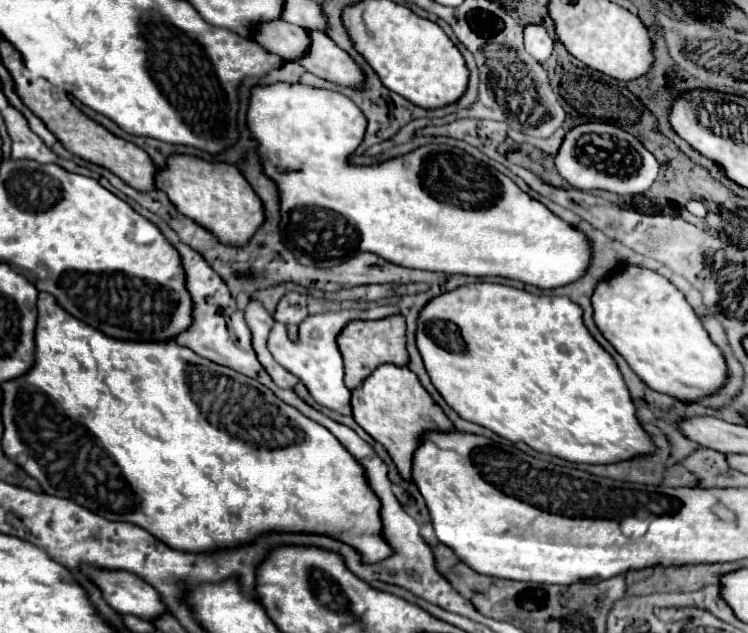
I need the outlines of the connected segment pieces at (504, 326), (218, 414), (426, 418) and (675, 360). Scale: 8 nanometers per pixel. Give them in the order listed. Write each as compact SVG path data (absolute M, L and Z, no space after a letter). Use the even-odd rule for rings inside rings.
M489 282L459 286L451 292L445 292L445 294L431 298L423 306L423 310L419 312L419 318L417 318L417 350L423 358L425 370L431 376L431 382L441 392L445 402L453 410L457 410L457 414L461 414L461 418L475 422L475 424L481 424L481 426L493 430L495 434L499 434L511 442L525 442L527 446L531 446L537 452L559 456L559 458L565 458L569 462L585 462L585 464L613 464L619 460L629 460L635 454L653 452L653 444L651 444L649 436L643 432L643 428L637 422L633 400L629 398L629 390L623 382L623 376L621 376L617 364L589 334L589 330L583 324L583 310L567 296L539 296L539 294L531 294L527 290L519 290L513 286L489 284ZM473 384L479 388L477 392L469 390L469 386L473 386Z
M45 292L39 294L37 310L39 310L39 318L37 318L37 330L35 330L35 366L27 374L19 376L17 380L1 384L1 388L5 390L1 416L3 416L3 426L5 426L5 434L3 434L5 454L11 460L15 460L29 476L33 476L41 484L45 494L71 498L79 506L99 514L105 520L135 524L147 530L149 534L153 534L157 540L167 544L169 548L185 550L191 554L209 554L211 550L215 552L215 550L231 550L231 548L247 546L247 544L253 544L261 534L269 534L269 532L317 534L317 536L335 538L355 548L363 564L377 564L393 554L393 548L387 544L381 532L381 516L379 516L381 502L377 494L373 492L373 488L369 486L369 478L363 466L353 458L353 454L349 454L349 450L345 450L345 446L341 446L341 442L325 426L313 422L311 418L303 416L297 408L279 400L269 388L265 388L257 380L247 378L215 362L209 362L205 358L197 358L197 354L193 354L189 348L177 346L175 340L151 344L151 342L123 342L123 340L107 338L99 330L93 330L85 326L83 322L77 322L77 318L61 310L55 298Z
M395 364L377 366L377 370L373 370L371 376L367 376L363 384L353 390L351 406L355 422L385 446L403 478L411 478L411 454L419 442L419 436L431 428L433 430L453 428L441 406L435 404L431 394L423 388L419 378L407 366Z
M627 264L625 268L617 268L609 278L601 280L595 286L591 302L595 308L595 324L601 334L649 388L665 392L681 402L695 402L725 384L727 366L721 350L711 342L709 334L705 332L701 320L697 318L685 296L665 276L645 266Z

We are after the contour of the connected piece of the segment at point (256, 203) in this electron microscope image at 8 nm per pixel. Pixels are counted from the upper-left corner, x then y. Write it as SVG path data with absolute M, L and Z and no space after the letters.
M173 154L167 158L165 166L157 170L155 184L161 192L167 194L171 204L181 210L181 214L201 222L201 226L213 230L213 234L217 234L217 238L229 246L243 246L263 224L261 218L265 216L261 210L261 200L233 164L207 162L187 154Z

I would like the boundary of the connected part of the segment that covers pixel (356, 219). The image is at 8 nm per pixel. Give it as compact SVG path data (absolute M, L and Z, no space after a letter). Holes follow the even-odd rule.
M275 82L275 84L257 84L251 88L251 96L249 96L249 110L247 110L247 128L251 132L251 138L257 142L257 154L261 158L263 164L263 174L267 174L279 192L279 206L281 206L281 236L283 236L283 244L293 250L293 254L297 256L297 260L305 266L335 266L341 264L349 258L353 258L359 252L371 252L377 254L393 264L399 266L407 266L407 268L421 268L421 270L433 270L433 272L447 272L447 274L469 274L469 276L503 276L503 278L515 278L521 280L525 284L533 284L537 288L557 288L557 286L565 286L573 280L577 280L585 268L587 262L591 258L589 252L589 240L579 232L573 230L573 226L565 224L561 218L557 218L551 210L547 210L541 202L537 202L535 198L531 198L527 192L523 192L511 178L507 178L505 174L501 174L499 170L487 166L485 162L479 162L477 158L473 158L471 154L459 150L457 146L451 144L425 144L419 146L417 150L385 160L381 164L373 164L373 166L355 166L349 162L349 154L361 144L363 134L365 134L365 116L359 110L359 106L347 98L341 92L333 92L333 90L323 90L323 88L315 88L315 86L307 86L307 84L287 84L287 82ZM289 172L299 172L305 176L305 180L297 182L299 186L303 186L307 190L307 194L311 192L313 196L307 198L283 198L283 182L279 178L275 178L277 174L289 174Z

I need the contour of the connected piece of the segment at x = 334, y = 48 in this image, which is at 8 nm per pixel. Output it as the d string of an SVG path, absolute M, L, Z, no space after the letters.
M319 30L305 32L309 36L309 48L301 58L293 62L341 86L357 86L357 82L361 82L361 72L357 70L353 58L349 58L349 54L345 54L345 50L341 50L325 32Z

